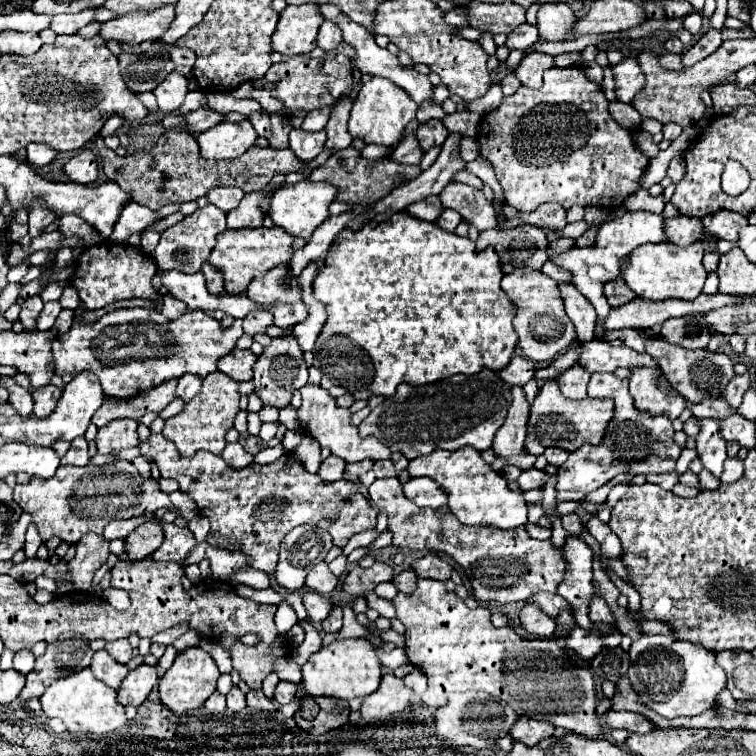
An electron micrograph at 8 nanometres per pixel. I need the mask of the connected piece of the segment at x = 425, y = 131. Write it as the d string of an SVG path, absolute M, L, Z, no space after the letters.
M431 119L417 129L417 139L419 139L419 145L423 151L429 151L431 147L441 147L445 143L447 135L449 135L449 131L437 119Z

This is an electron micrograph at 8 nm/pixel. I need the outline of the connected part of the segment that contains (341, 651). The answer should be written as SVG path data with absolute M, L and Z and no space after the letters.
M337 639L327 647L321 647L309 657L301 667L303 671L303 691L309 697L335 697L335 699L353 699L367 697L377 691L381 681L381 661L367 639Z

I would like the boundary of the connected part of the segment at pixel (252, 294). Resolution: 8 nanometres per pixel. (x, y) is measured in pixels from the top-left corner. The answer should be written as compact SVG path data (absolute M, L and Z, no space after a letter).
M283 265L283 267L271 269L269 273L253 279L247 289L247 297L259 305L271 305L269 311L273 313L277 327L283 327L283 329L295 327L297 323L301 323L307 317L307 307L301 301L301 289L299 289L297 281L299 281L299 277L287 275L287 265Z

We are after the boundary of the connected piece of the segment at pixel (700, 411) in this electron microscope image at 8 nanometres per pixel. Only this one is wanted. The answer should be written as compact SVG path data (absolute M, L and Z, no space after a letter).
M717 397L717 399L705 399L697 405L691 405L691 413L695 417L715 417L715 419L721 419L721 417L729 417L731 413L735 413L727 401L723 397Z

